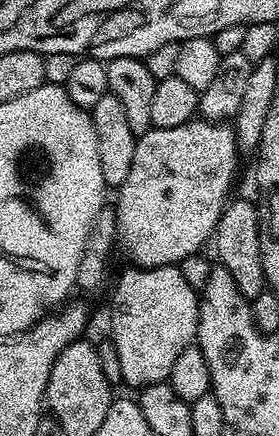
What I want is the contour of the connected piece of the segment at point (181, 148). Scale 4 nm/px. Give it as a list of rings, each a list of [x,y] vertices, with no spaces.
[[[201,117],[189,119],[184,125],[175,125],[173,129],[160,129],[151,127],[148,133],[137,136],[138,144],[136,153],[132,153],[132,170],[128,172],[128,181],[117,188],[118,203],[116,210],[118,213],[118,237],[117,242],[126,250],[129,262],[136,267],[172,267],[179,265],[185,258],[199,254],[203,250],[202,246],[211,242],[216,225],[220,221],[220,213],[225,209],[228,200],[231,198],[230,185],[234,181],[236,171],[236,157],[238,157],[237,143],[234,137],[233,126],[226,121],[211,121]]]

